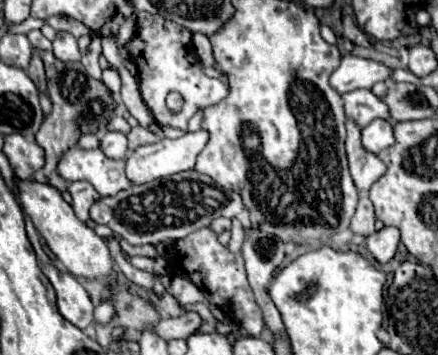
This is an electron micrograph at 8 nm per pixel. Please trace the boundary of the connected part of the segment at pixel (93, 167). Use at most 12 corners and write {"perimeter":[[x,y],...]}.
{"perimeter":[[101,148],[65,152],[57,170],[69,182],[91,182],[101,196],[133,186],[125,160]]}

